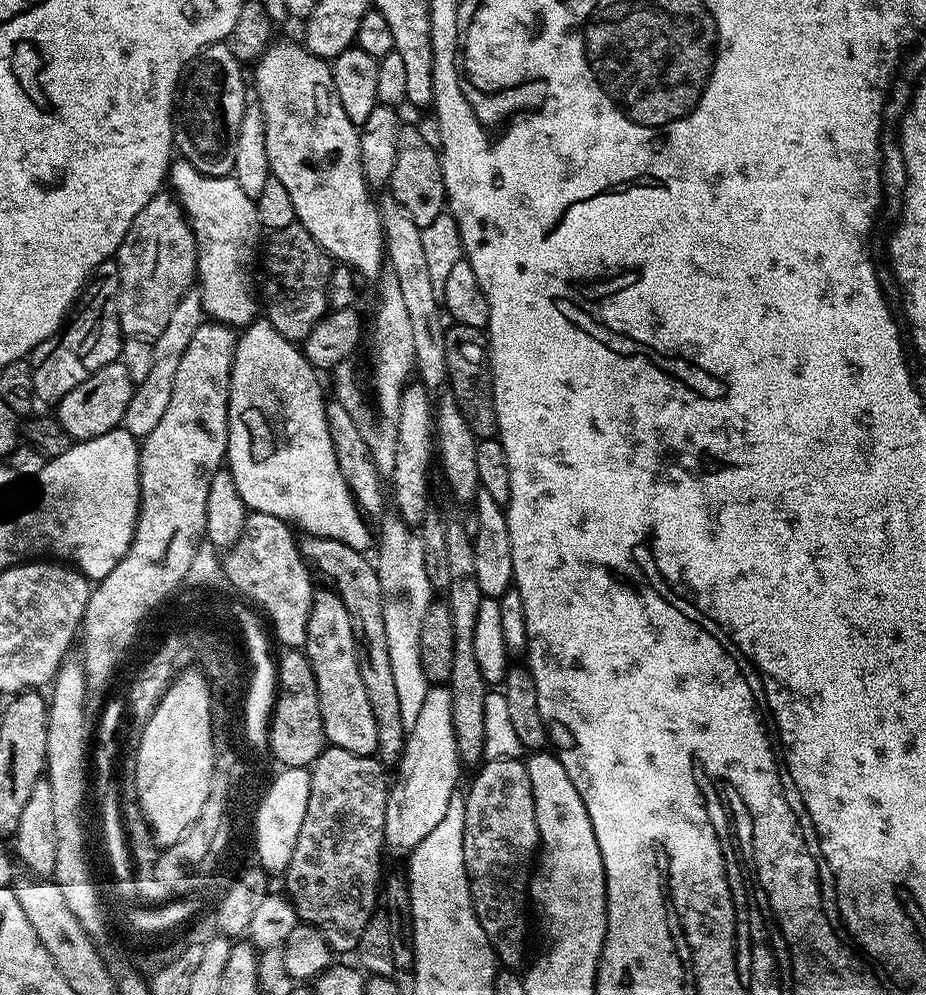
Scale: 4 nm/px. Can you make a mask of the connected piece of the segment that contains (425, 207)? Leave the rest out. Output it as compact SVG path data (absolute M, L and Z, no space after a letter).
M401 127L398 134L398 155L394 161L394 174L390 181L390 194L404 207L406 214L414 218L420 229L430 226L446 208L441 159L441 153L434 147L433 141L431 144L418 129Z

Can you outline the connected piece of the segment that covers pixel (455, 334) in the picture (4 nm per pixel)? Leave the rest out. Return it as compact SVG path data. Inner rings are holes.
M453 323L446 331L447 387L454 394L470 430L478 438L497 435L496 408L492 405L490 387L490 353L485 333L479 328Z

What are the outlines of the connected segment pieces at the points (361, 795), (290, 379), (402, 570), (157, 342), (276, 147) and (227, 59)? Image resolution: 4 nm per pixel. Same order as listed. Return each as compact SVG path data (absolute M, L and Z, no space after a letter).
M331 746L325 747L324 752L310 766L310 798L306 802L306 814L302 818L302 826L298 830L298 838L294 842L294 854L290 854L288 871L283 873L282 880L288 887L286 896L296 910L296 914L303 923L311 925L324 936L325 943L333 953L349 952L355 953L358 942L362 938L362 930L366 930L366 922L378 908L378 893L382 888L382 875L380 876L380 855L385 855L386 845L384 842L384 823L386 822L386 802L388 801L388 790L390 787L390 776L383 764L375 755L359 756L350 754L350 750L342 750Z
M257 318L239 333L228 391L228 424L240 424L238 494L242 494L244 507L252 512L270 514L297 529L300 527L301 533L337 540L367 553L373 547L374 532L368 529L369 521L362 515L348 480L338 466L326 422L326 395L316 376L319 376L317 369L312 367L303 351L293 341L282 338L268 319Z
M394 512L385 513L381 520L380 532L376 536L376 549L373 564L377 571L388 570L396 578L396 592L406 598L400 610L386 608L383 612L383 625L386 627L387 650L390 655L390 667L393 668L394 683L397 689L398 703L401 708L402 724L406 729L412 728L430 687L428 678L422 670L420 660L420 629L428 608L434 601L435 588L426 576L425 564L420 560L419 549L410 546L409 527Z
M189 290L178 302L178 306L174 306L174 311L170 314L162 334L158 334L152 341L154 367L143 382L133 387L130 406L126 406L122 425L132 436L143 438L150 435L157 428L162 414L166 414L166 406L174 390L174 374L178 374L178 362L182 362L182 354L186 354L186 346L194 335L194 330L198 330L198 326L205 323L205 320L206 313L199 291Z
M273 43L255 65L256 96L260 99L260 113L264 115L266 154L271 175L286 186L286 194L290 194L290 202L294 202L298 223L333 261L347 264L357 277L379 277L386 264L384 231L380 225L380 209L368 197L370 189L362 174L357 125L346 118L346 110L342 110L342 102L338 102L329 61L313 56L307 48L296 44Z
M227 43L207 44L184 66L176 83L172 106L172 142L175 151L207 176L231 176L234 166L234 142L238 142L238 126L244 101L244 72Z

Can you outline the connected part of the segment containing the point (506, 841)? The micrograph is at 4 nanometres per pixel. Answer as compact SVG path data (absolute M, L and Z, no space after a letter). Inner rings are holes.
M523 759L484 762L476 774L464 796L464 865L472 886L472 905L499 963L516 966L524 956L524 928L516 923L524 904L526 908L522 893L530 879L530 865L540 843L530 774Z

